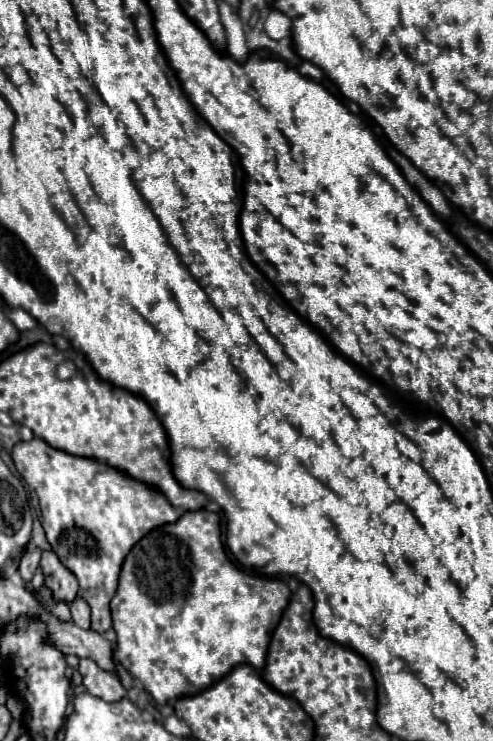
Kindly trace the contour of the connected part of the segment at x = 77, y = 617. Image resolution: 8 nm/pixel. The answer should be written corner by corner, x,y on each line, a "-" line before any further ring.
77,598
73,604
71,604
71,622
77,624
79,628
87,630
89,624
91,624
91,618
89,618
89,606
85,604
85,600

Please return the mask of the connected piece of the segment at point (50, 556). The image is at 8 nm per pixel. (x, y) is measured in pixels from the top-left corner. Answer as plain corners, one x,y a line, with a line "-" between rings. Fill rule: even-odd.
47,550
41,556
41,570
45,578
45,588
51,592
53,602
71,604
77,598
77,578
57,560
57,554

